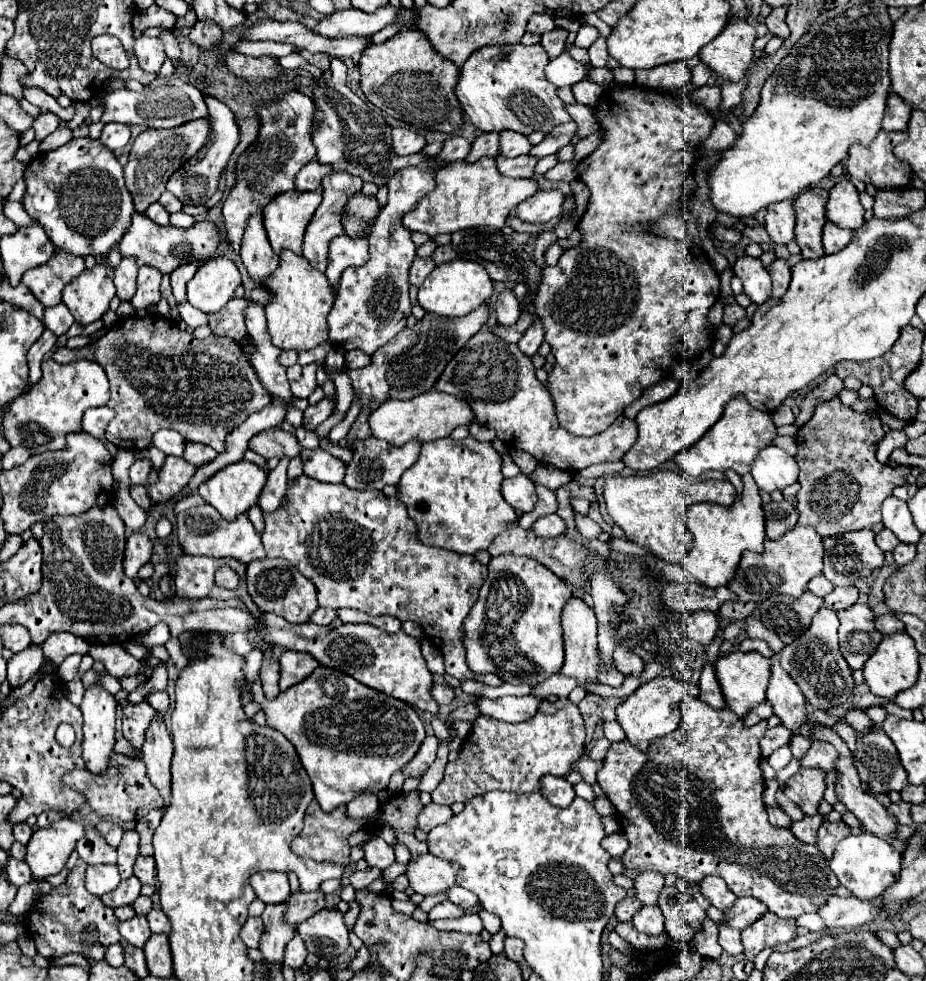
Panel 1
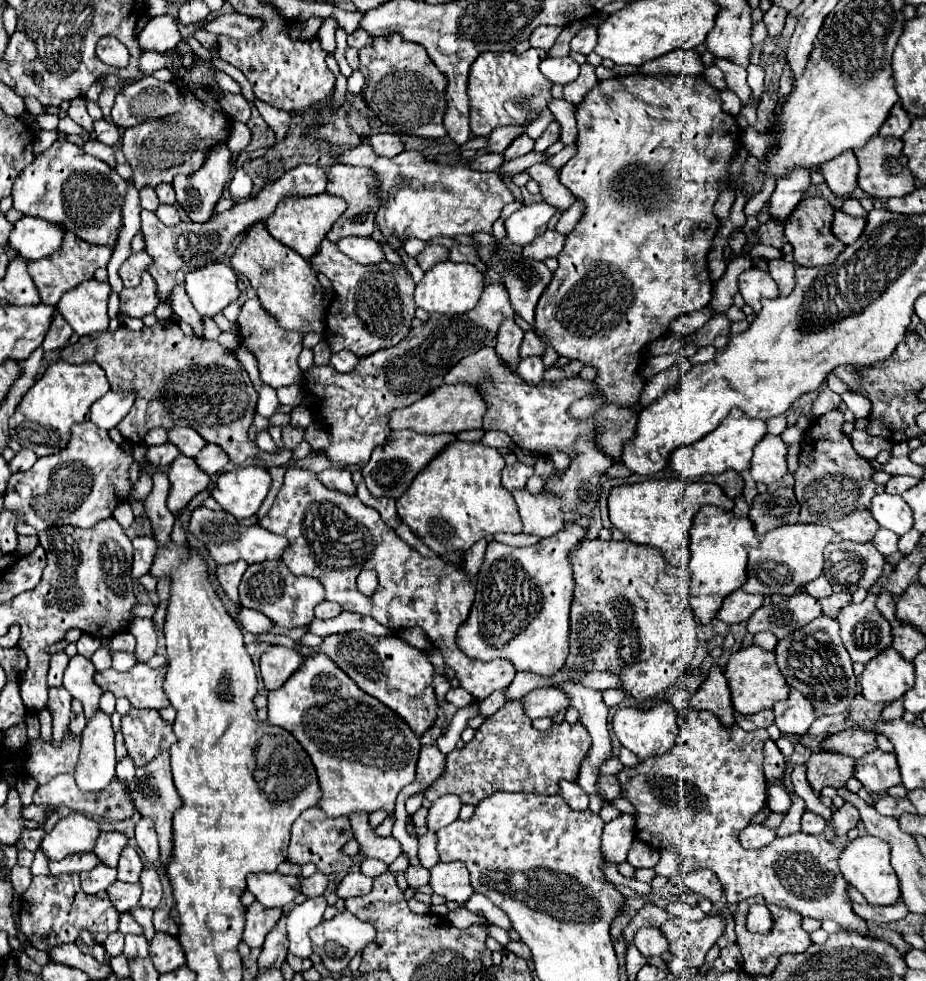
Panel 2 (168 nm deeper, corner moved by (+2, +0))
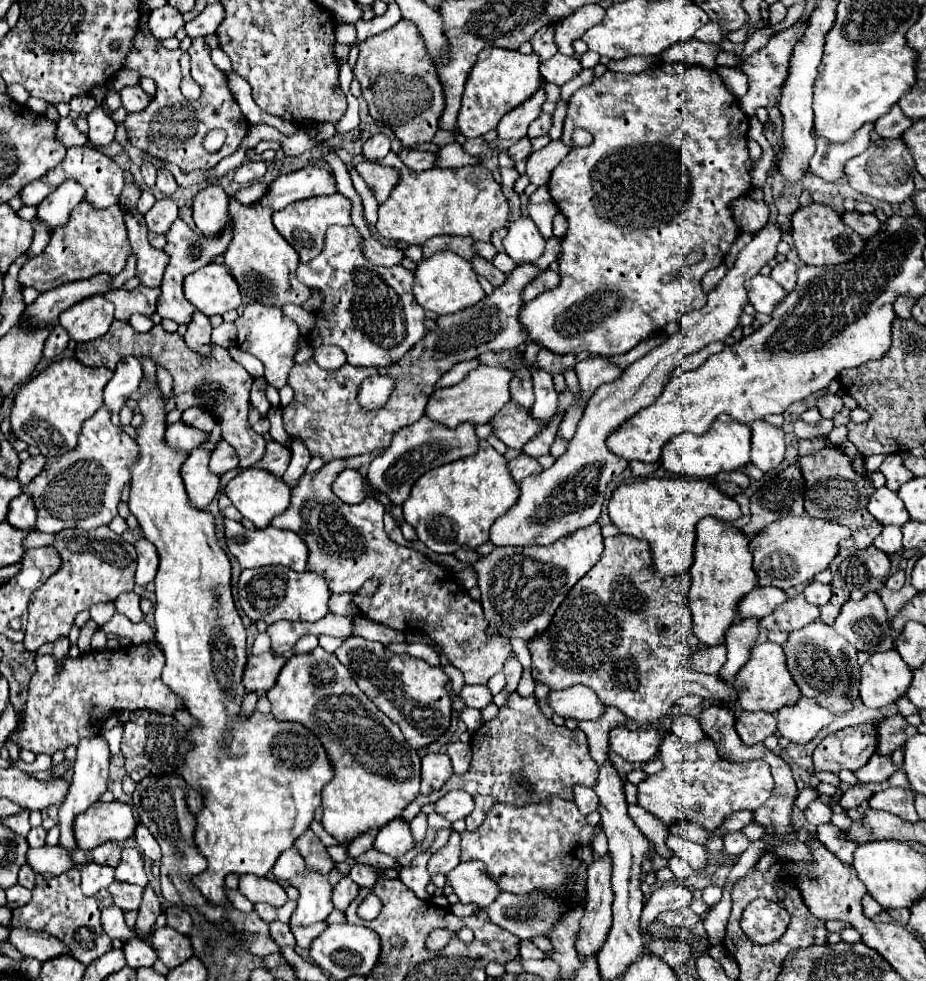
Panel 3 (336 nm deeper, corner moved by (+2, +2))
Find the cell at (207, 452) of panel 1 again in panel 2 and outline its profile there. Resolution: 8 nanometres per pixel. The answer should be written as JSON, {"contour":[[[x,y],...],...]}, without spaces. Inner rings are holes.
{"contour":[[[207,444],[199,454],[197,454],[197,464],[201,466],[201,470],[205,470],[209,476],[213,474],[221,474],[229,462],[227,452],[217,446],[217,444]]]}

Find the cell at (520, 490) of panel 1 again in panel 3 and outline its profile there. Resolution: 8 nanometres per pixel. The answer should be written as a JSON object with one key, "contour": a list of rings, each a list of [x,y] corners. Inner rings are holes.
{"contour":[[[519,454],[517,458],[513,458],[513,460],[509,460],[509,472],[511,472],[511,478],[519,484],[523,478],[527,478],[527,476],[531,476],[531,474],[537,474],[537,472],[541,472],[541,466],[537,464],[537,460],[535,458],[531,458],[531,456],[527,456],[527,454]]]}

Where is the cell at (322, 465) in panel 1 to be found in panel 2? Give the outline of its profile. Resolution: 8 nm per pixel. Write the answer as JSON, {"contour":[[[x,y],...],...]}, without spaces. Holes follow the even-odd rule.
{"contour":[[[329,468],[329,470],[323,470],[317,474],[317,478],[329,488],[329,490],[337,490],[337,492],[345,492],[349,496],[355,494],[355,484],[353,484],[353,478],[351,478],[351,472],[349,470],[343,470],[343,468]]]}

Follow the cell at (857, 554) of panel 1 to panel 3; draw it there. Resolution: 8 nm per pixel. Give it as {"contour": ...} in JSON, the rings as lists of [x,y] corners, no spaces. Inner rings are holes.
{"contour":[[[875,546],[863,550],[839,550],[835,560],[829,564],[833,574],[831,586],[849,592],[853,588],[859,588],[865,594],[877,592],[881,582],[887,578],[889,568],[889,556]]]}

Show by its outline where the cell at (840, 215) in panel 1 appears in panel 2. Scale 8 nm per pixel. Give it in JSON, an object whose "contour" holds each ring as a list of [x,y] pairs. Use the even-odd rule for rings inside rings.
{"contour":[[[843,152],[841,156],[835,156],[833,160],[821,164],[819,172],[825,178],[825,184],[831,188],[831,192],[843,196],[851,194],[857,188],[857,160],[853,152]]]}

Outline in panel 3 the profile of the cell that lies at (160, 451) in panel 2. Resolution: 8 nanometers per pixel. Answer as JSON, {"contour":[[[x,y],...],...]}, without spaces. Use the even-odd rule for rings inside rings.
{"contour":[[[183,422],[171,424],[165,432],[165,442],[173,450],[185,450],[191,452],[195,450],[203,440],[207,440],[207,434],[201,434],[199,430],[193,430],[191,426],[185,426]]]}

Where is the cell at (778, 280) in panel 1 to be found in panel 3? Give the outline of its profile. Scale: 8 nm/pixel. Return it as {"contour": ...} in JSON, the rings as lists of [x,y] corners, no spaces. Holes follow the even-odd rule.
{"contour":[[[785,260],[785,262],[781,262],[781,264],[777,264],[773,270],[771,270],[771,278],[779,284],[779,286],[783,286],[787,292],[791,292],[793,288],[795,288],[795,282],[797,282],[797,266],[793,264],[793,262],[789,262],[789,260]]]}

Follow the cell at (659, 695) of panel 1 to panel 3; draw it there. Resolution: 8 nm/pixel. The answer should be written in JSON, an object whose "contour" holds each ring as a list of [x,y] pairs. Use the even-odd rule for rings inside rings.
{"contour":[[[619,726],[609,732],[609,746],[629,762],[649,762],[657,754],[665,734],[667,730],[627,730]]]}

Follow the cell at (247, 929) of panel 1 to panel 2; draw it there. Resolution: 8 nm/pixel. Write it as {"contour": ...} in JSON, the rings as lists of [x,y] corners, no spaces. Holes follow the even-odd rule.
{"contour":[[[253,902],[251,906],[247,906],[245,912],[245,932],[243,932],[243,940],[251,946],[251,948],[261,948],[265,942],[265,936],[273,930],[273,926],[277,924],[277,920],[283,916],[281,908],[265,908],[259,902]]]}

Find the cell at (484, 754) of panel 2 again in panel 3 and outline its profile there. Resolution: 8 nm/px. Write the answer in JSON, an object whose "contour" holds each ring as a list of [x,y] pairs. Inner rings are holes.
{"contour":[[[513,692],[505,706],[499,708],[497,718],[483,722],[483,726],[471,736],[471,766],[465,774],[453,774],[441,790],[431,794],[419,794],[409,802],[401,816],[403,820],[413,820],[423,804],[435,802],[451,790],[469,792],[475,800],[473,812],[465,818],[467,830],[475,830],[489,806],[493,802],[541,802],[547,796],[559,796],[573,800],[573,786],[593,786],[597,780],[597,762],[589,756],[587,736],[581,728],[569,730],[567,726],[555,726],[541,712],[541,706],[535,696],[519,696]]]}

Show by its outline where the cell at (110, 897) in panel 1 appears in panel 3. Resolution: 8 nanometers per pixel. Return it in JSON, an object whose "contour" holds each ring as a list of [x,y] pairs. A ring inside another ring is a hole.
{"contour":[[[113,882],[107,890],[111,892],[113,902],[123,912],[125,910],[137,910],[139,904],[141,904],[141,894],[143,894],[141,886],[133,886],[133,884],[127,884],[127,882]]]}

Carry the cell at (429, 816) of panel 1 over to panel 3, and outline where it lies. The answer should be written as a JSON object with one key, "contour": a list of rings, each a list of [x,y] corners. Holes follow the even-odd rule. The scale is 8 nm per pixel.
{"contour":[[[449,792],[435,802],[435,812],[449,822],[469,816],[473,810],[473,798],[467,792]]]}

